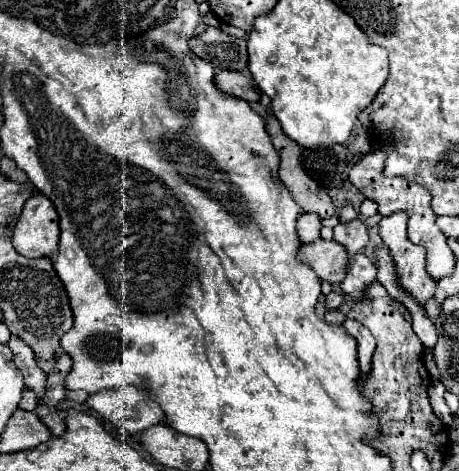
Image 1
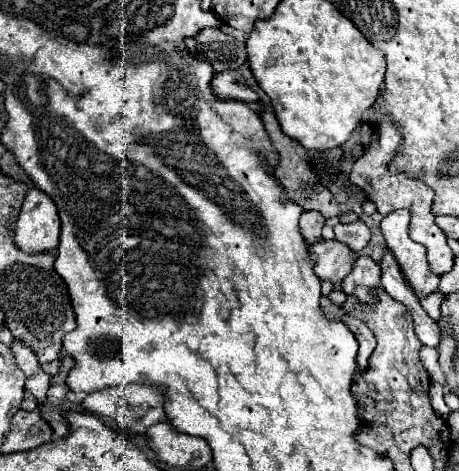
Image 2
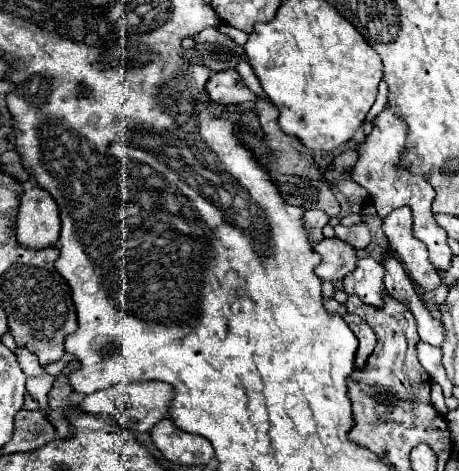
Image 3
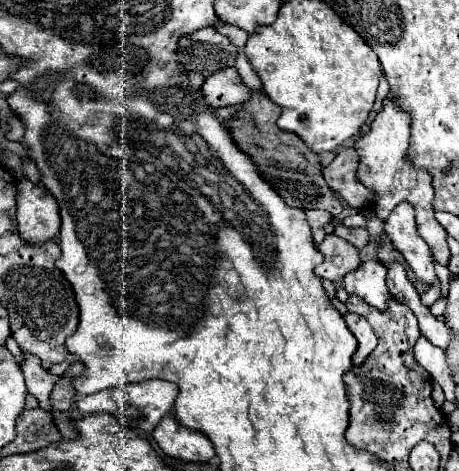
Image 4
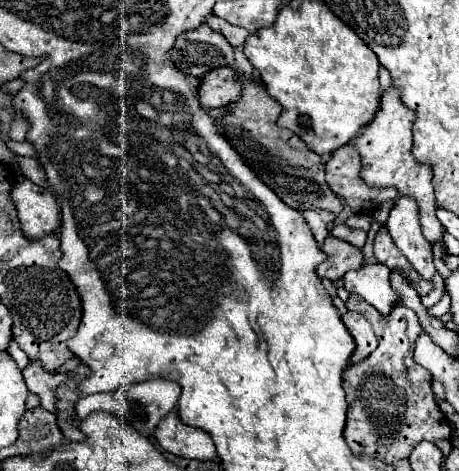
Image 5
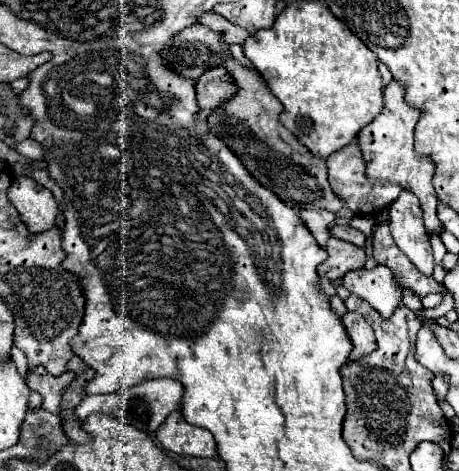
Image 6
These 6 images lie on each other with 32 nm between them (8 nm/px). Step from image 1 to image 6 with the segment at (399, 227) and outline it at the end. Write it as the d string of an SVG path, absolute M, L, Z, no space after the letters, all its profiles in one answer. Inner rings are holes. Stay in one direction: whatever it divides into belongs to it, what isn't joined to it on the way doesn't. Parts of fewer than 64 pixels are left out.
M400 192L398 200L390 206L388 224L396 246L424 276L432 276L434 272L432 246L428 236L424 236L420 204L416 196L412 196L412 192Z

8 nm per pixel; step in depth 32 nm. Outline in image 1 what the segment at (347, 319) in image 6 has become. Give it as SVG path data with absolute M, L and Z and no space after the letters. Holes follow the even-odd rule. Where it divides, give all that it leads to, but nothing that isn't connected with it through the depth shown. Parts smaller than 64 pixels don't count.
M346 320L344 322L344 328L358 342L358 362L360 362L360 370L362 370L362 376L368 378L368 374L372 372L372 354L374 354L376 342L372 340L372 334L362 324L356 324L354 320Z

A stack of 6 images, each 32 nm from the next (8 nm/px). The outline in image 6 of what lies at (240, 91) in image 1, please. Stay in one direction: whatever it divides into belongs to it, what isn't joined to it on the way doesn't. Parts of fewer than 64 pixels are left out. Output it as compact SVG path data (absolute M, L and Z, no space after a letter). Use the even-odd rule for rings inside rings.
M222 66L204 72L196 84L196 98L202 110L212 110L236 94L236 84L230 72Z

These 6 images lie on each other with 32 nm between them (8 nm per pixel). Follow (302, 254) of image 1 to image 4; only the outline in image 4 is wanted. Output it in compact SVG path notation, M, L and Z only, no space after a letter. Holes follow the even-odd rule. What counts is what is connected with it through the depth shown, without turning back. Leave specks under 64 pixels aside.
M326 236L316 248L324 254L324 262L314 270L320 278L340 282L348 272L360 266L358 250L338 236Z

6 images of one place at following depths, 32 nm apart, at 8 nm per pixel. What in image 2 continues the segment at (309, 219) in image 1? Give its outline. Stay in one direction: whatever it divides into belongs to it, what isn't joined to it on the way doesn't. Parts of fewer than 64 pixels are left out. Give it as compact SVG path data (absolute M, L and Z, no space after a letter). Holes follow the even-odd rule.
M302 212L300 234L308 244L314 244L316 240L320 240L322 226L324 226L324 216L318 216L318 212Z

